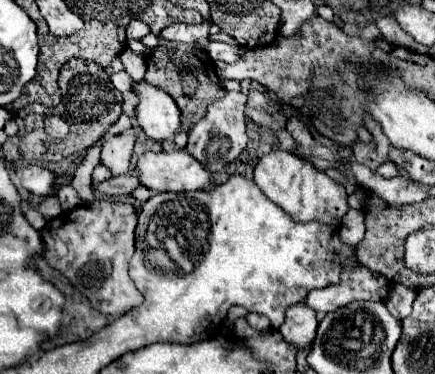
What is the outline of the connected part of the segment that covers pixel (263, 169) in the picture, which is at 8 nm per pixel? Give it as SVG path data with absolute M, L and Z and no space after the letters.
M274 147L270 153L260 157L260 161L254 167L254 181L270 201L280 205L298 223L318 219L328 225L336 225L350 209L348 195L340 183L316 169L304 157L292 151L282 151L280 147Z

